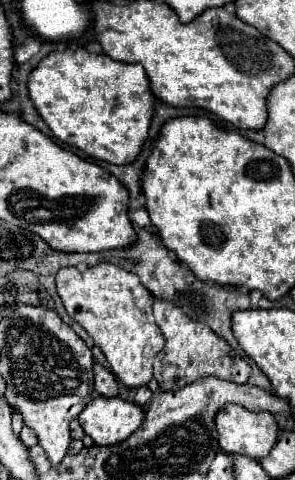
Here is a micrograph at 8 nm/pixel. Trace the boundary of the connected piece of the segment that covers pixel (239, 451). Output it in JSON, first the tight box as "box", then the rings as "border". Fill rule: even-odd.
{"box":[215,405,277,459],"border":[[[225,405],[217,411],[215,415],[215,429],[219,435],[219,445],[223,451],[231,455],[247,455],[247,457],[257,457],[263,459],[269,455],[277,441],[277,423],[271,413],[253,413],[241,405]]]}

